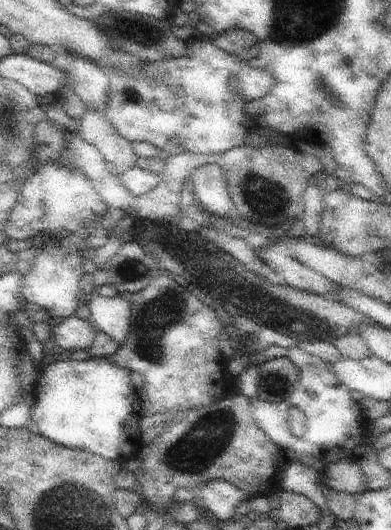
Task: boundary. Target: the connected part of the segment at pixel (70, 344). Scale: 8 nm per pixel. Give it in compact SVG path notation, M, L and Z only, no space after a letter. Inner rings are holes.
M76 315L64 318L53 332L52 345L60 350L88 349L97 336L97 328L91 320L81 319Z

